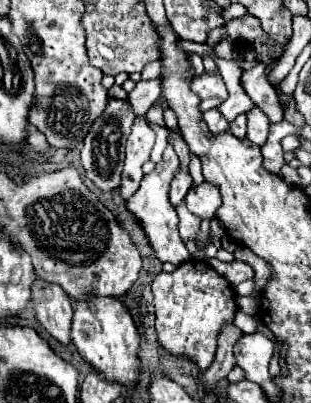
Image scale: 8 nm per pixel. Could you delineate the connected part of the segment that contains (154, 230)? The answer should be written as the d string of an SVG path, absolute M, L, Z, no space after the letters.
M167 145L165 153L163 153L163 159L161 163L157 163L157 167L143 177L141 181L141 187L135 191L135 195L127 201L127 209L129 213L137 219L137 223L141 225L141 229L145 231L145 237L149 239L149 245L155 253L155 257L161 261L161 263L173 263L173 265L181 265L185 261L189 261L189 251L183 243L183 239L179 237L179 231L177 231L177 223L179 223L179 217L175 213L175 207L171 205L169 197L167 197L167 191L169 191L169 183L173 179L173 173L177 171L179 167L179 159L173 151L171 145Z

